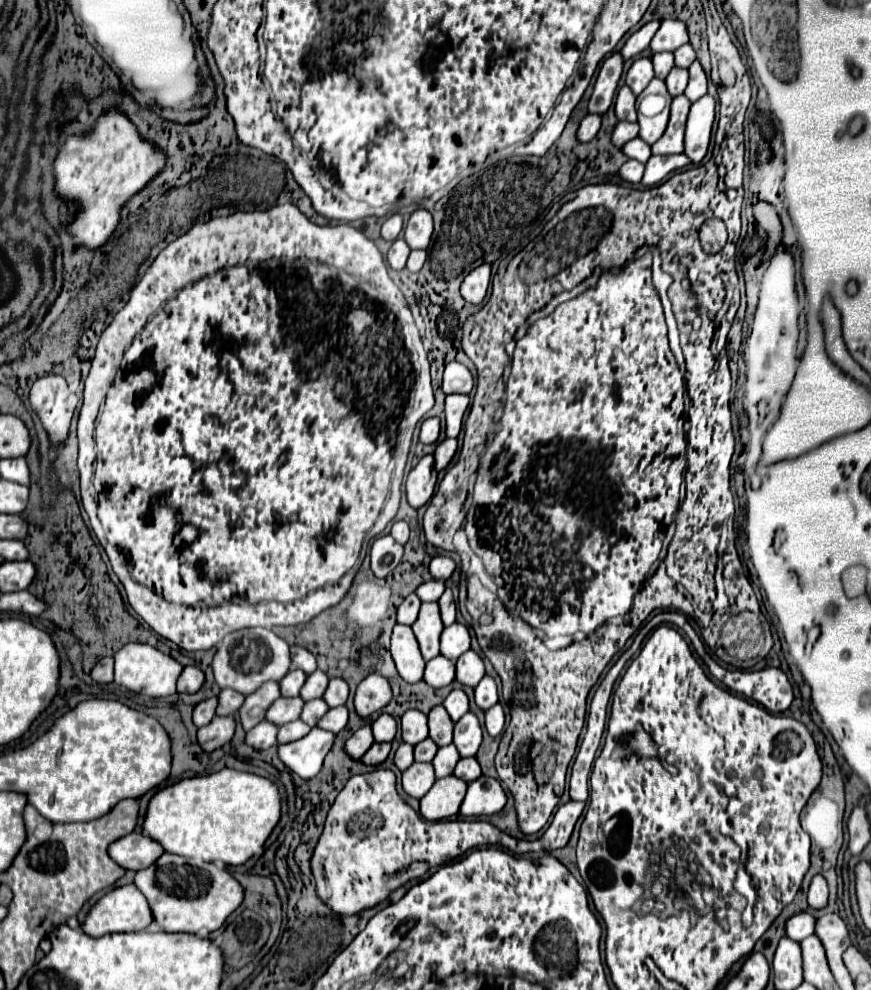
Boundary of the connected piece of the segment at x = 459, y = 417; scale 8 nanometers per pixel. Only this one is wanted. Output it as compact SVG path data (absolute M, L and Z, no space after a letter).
M465 394L447 396L447 400L445 400L445 422L447 422L445 432L449 438L459 436L467 408L469 408L469 396L465 396Z

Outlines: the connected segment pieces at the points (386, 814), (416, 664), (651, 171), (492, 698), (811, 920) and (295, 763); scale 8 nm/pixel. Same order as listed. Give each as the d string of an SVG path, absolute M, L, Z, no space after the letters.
M377 768L367 774L351 776L327 814L325 830L311 858L313 876L317 878L317 894L333 908L335 914L357 914L379 904L405 882L421 878L431 868L447 864L453 856L459 858L477 846L505 846L519 854L551 852L567 845L583 808L585 802L569 800L559 806L541 838L517 842L483 820L429 822L421 818L397 794L397 776L393 770Z
M403 624L395 626L393 636L391 636L391 654L403 680L411 684L423 680L425 660L421 656L419 644L411 626L403 626Z
M673 154L673 156L651 156L645 164L645 178L641 180L643 186L655 186L663 182L671 172L689 166L691 160L685 154Z
M485 676L477 688L475 688L475 702L479 708L489 710L499 702L499 692L497 692L497 682L491 676Z
M799 912L787 922L787 936L801 942L803 938L815 934L815 922L817 918L811 916L809 912Z
M313 728L305 738L279 746L279 758L301 778L313 778L319 774L325 756L333 748L335 736L335 732Z

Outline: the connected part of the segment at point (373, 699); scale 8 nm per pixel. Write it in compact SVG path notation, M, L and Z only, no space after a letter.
M369 674L355 692L355 708L359 712L359 716L367 718L373 712L383 710L393 698L391 692L391 682L387 678L383 678L381 674Z

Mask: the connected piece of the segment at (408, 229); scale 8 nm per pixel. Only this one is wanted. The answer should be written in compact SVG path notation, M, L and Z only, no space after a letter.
M419 208L411 214L405 226L405 242L415 248L427 248L433 234L433 218L425 208Z

